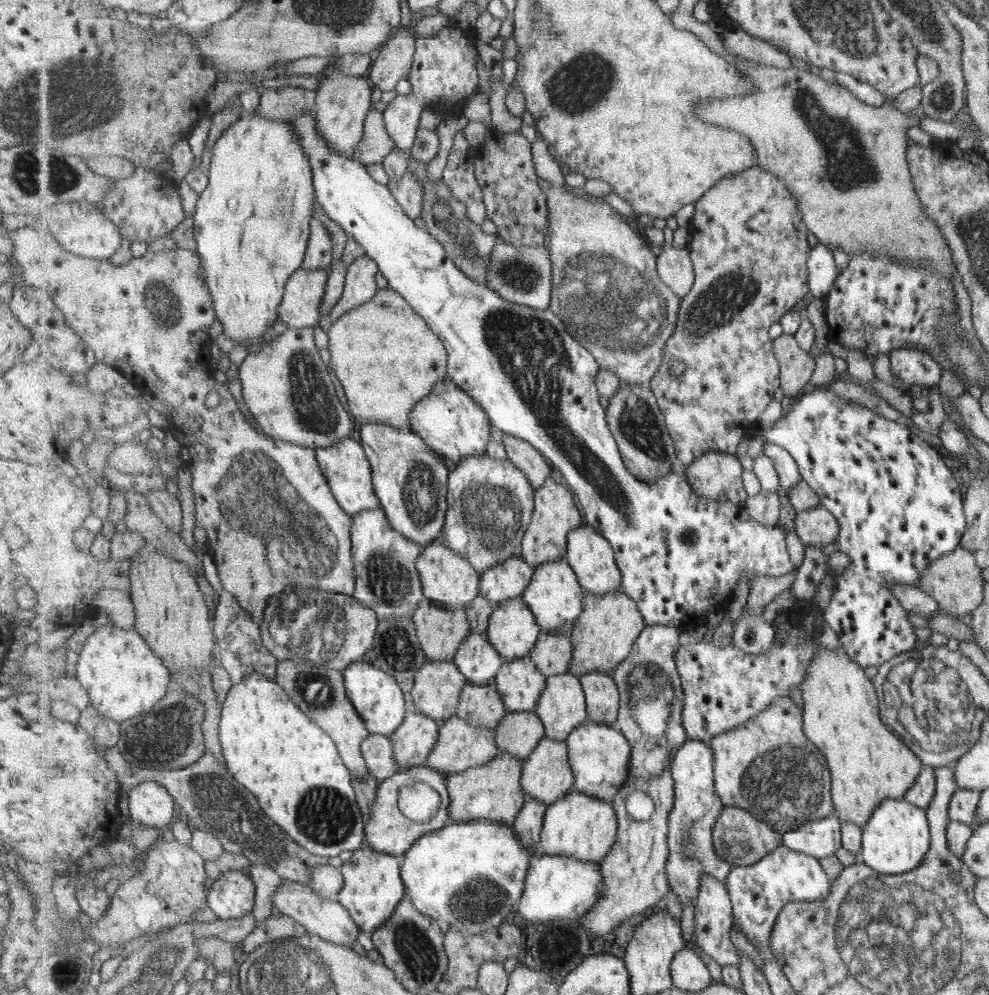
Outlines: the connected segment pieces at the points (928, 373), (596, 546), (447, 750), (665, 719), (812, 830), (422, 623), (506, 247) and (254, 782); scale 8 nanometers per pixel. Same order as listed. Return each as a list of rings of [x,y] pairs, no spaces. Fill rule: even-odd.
[[[916,350],[892,351],[888,354],[888,362],[893,375],[897,377],[893,386],[903,392],[910,386],[931,388],[936,386],[937,380],[941,378],[939,364]]]
[[[583,524],[578,529],[571,531],[568,538],[568,549],[565,559],[575,569],[585,593],[607,595],[615,589],[623,589],[623,574],[619,568],[614,548],[606,536],[599,533],[595,527]]]
[[[457,714],[441,721],[439,742],[435,744],[434,751],[427,758],[426,764],[451,775],[487,764],[500,753],[495,730],[472,725]]]
[[[671,625],[647,626],[635,641],[634,650],[613,672],[619,688],[619,698],[621,698],[615,725],[631,744],[630,772],[643,779],[653,779],[661,775],[667,767],[672,767],[674,758],[672,753],[675,753],[689,739],[687,730],[683,726],[683,704],[687,702],[687,696],[685,692],[681,692],[683,678],[680,676],[678,665],[680,631]]]
[[[835,815],[805,823],[797,831],[785,833],[782,845],[816,856],[819,859],[834,855],[842,844],[842,822]]]
[[[425,597],[413,615],[416,636],[431,659],[454,660],[471,631],[466,610],[448,610]]]
[[[501,239],[499,246],[495,247],[495,255],[491,255],[486,285],[515,304],[547,310],[554,295],[554,268],[550,248],[546,243],[537,247],[515,247],[513,243]]]
[[[255,671],[245,675],[241,683],[232,685],[222,705],[222,718],[220,720],[219,732],[223,754],[225,754],[225,758],[229,760],[229,762],[227,762],[228,768],[235,774],[235,778],[237,778],[243,786],[247,786],[251,792],[255,792],[255,796],[262,810],[271,820],[275,820],[275,824],[293,841],[303,846],[308,852],[323,856],[324,858],[339,857],[341,852],[355,852],[365,847],[367,822],[358,804],[358,796],[354,789],[353,776],[350,772],[350,768],[347,768],[345,761],[340,755],[338,744],[331,738],[330,733],[326,733],[322,728],[319,728],[315,722],[311,722],[309,716],[305,716],[303,710],[297,708],[295,701],[291,699],[289,693],[287,693],[282,685],[277,684],[276,680],[271,680],[267,675]]]

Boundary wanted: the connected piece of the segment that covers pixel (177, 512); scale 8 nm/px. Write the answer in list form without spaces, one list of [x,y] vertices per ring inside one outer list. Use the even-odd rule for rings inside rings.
[[[151,490],[143,495],[152,512],[161,518],[171,530],[176,533],[183,532],[183,512],[181,501],[175,494],[165,490]]]

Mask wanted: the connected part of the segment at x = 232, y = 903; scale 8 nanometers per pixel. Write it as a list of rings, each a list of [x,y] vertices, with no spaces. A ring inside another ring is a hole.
[[[240,870],[223,872],[208,892],[209,909],[221,920],[251,913],[256,898],[253,878]]]

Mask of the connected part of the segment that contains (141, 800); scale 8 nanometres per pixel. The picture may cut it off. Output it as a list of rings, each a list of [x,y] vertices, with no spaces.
[[[142,781],[129,791],[130,817],[142,826],[170,828],[178,817],[176,800],[160,782]]]

